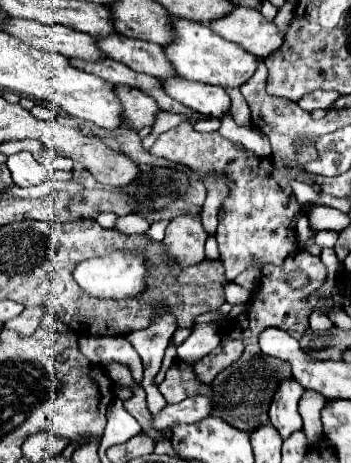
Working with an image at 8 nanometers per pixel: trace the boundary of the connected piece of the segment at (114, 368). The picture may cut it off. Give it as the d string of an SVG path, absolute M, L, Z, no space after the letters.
M109 363L109 365L105 365L105 371L119 385L131 385L133 383L129 367L123 365L123 363Z

